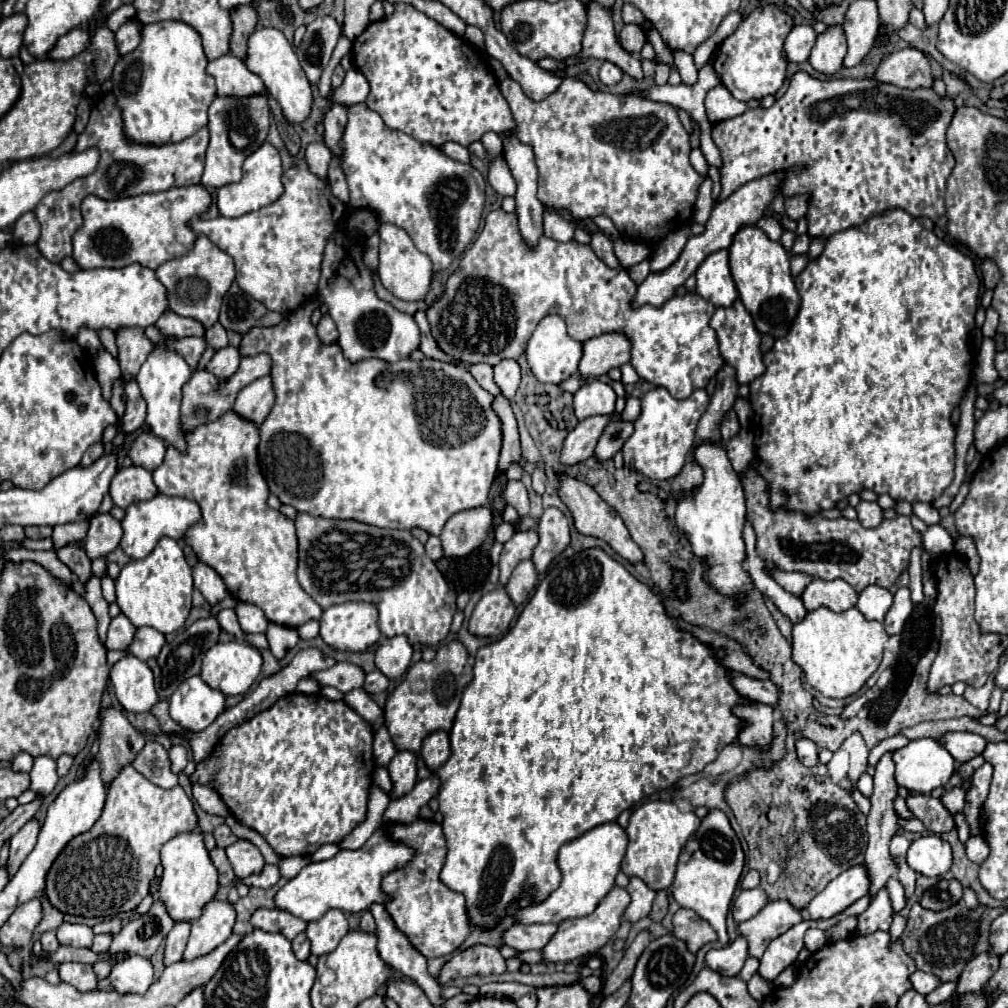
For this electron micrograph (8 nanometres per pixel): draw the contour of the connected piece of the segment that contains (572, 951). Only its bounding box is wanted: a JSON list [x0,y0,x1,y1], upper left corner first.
[542,886,630,962]

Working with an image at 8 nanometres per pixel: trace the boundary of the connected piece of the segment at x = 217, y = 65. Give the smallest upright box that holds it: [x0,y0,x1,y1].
[206,54,264,98]

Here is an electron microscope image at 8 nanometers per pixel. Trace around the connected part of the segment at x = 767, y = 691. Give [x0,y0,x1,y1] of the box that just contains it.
[730,672,780,706]

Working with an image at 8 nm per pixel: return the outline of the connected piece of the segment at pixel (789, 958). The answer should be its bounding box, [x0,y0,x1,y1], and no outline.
[760,895,870,980]

